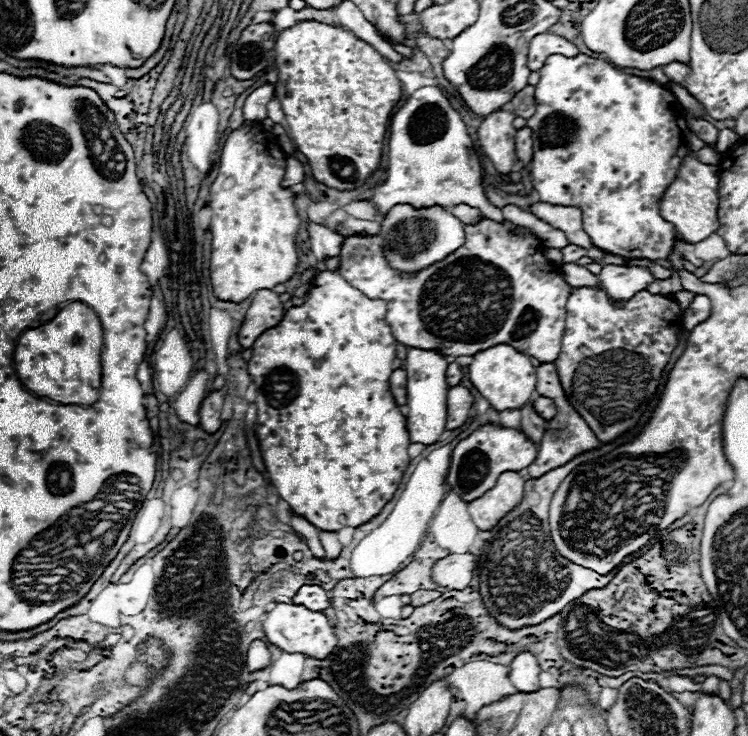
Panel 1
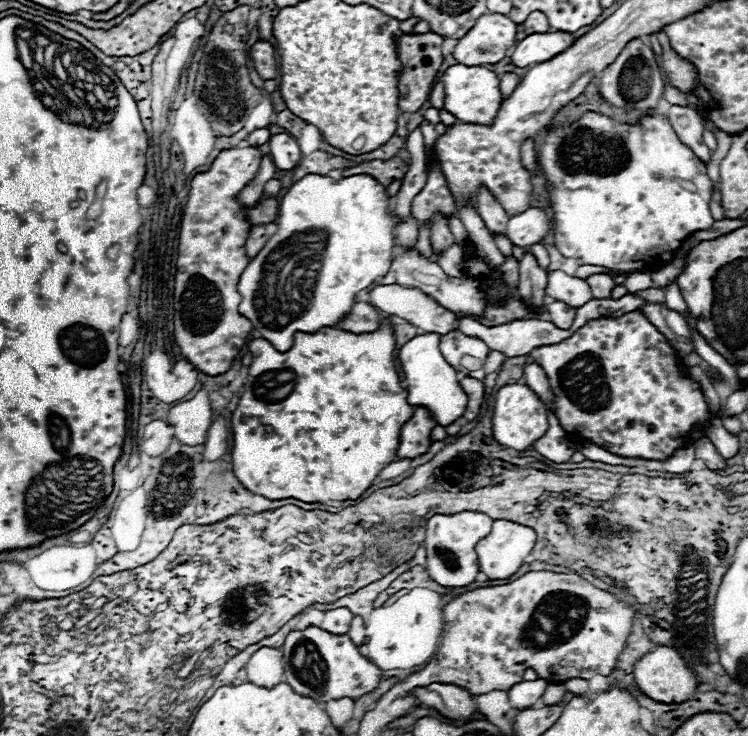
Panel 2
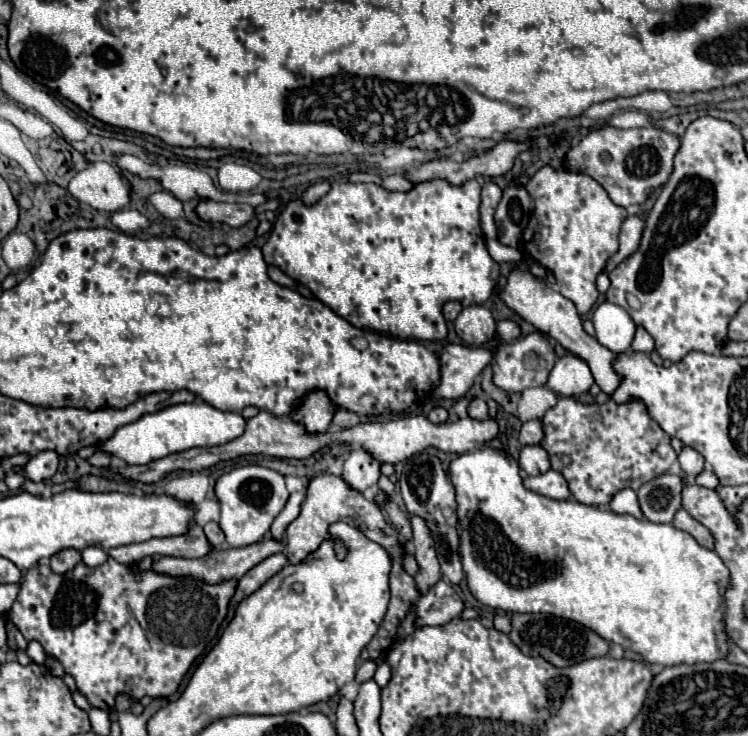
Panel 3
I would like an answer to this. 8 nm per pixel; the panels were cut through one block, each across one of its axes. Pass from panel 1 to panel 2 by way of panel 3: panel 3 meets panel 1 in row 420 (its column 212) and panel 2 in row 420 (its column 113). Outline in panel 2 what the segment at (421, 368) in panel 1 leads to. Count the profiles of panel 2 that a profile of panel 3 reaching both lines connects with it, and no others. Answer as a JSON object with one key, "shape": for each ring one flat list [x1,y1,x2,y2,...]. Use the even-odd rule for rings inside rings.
{"shape":[[434,332,416,336,400,348,398,358,402,362,404,378,408,382,408,402,412,406,428,408,438,426,448,426,464,414,468,398,460,386,458,372,444,360,444,356,438,348,438,342,440,342,440,334,434,334]]}

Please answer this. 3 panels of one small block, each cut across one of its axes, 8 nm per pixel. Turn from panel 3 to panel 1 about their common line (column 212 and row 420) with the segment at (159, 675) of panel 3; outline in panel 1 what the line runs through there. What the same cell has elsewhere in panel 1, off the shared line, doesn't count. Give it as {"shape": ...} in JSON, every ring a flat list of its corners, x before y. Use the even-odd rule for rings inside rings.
{"shape":[[572,288,572,294,566,304,566,332,562,338,562,352,556,358,556,370,566,398,574,410,586,420,592,432,602,442,610,442,620,434,638,426,642,414,652,404,652,398,658,392,658,382,662,370,678,344,678,332,682,322,682,312,678,302,660,294,638,292,634,300,626,302,624,308,618,308,610,302,604,288]]}

